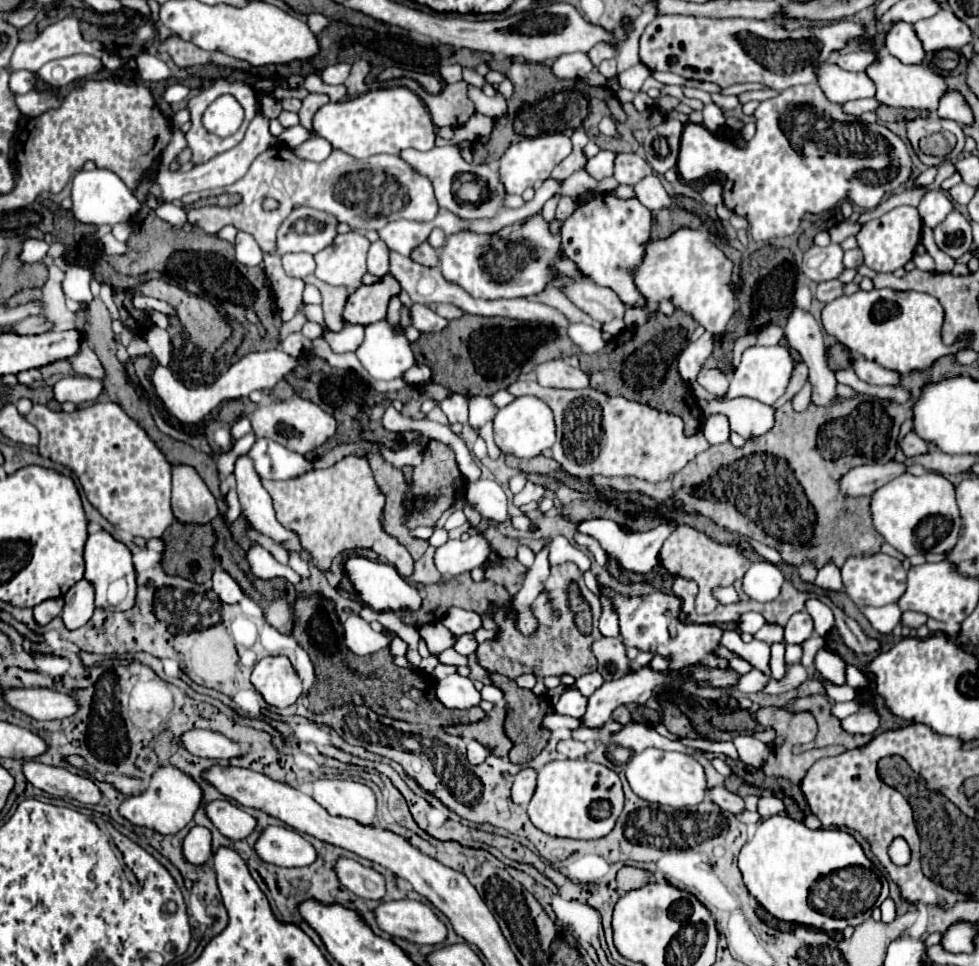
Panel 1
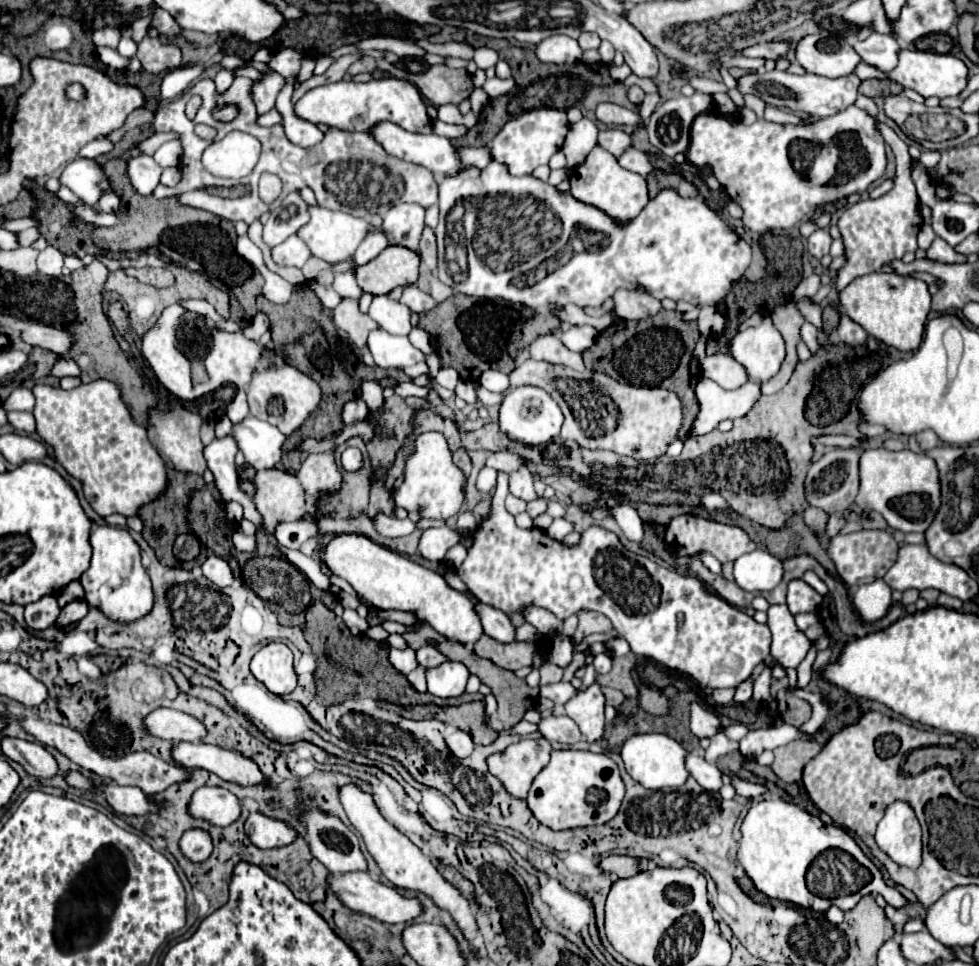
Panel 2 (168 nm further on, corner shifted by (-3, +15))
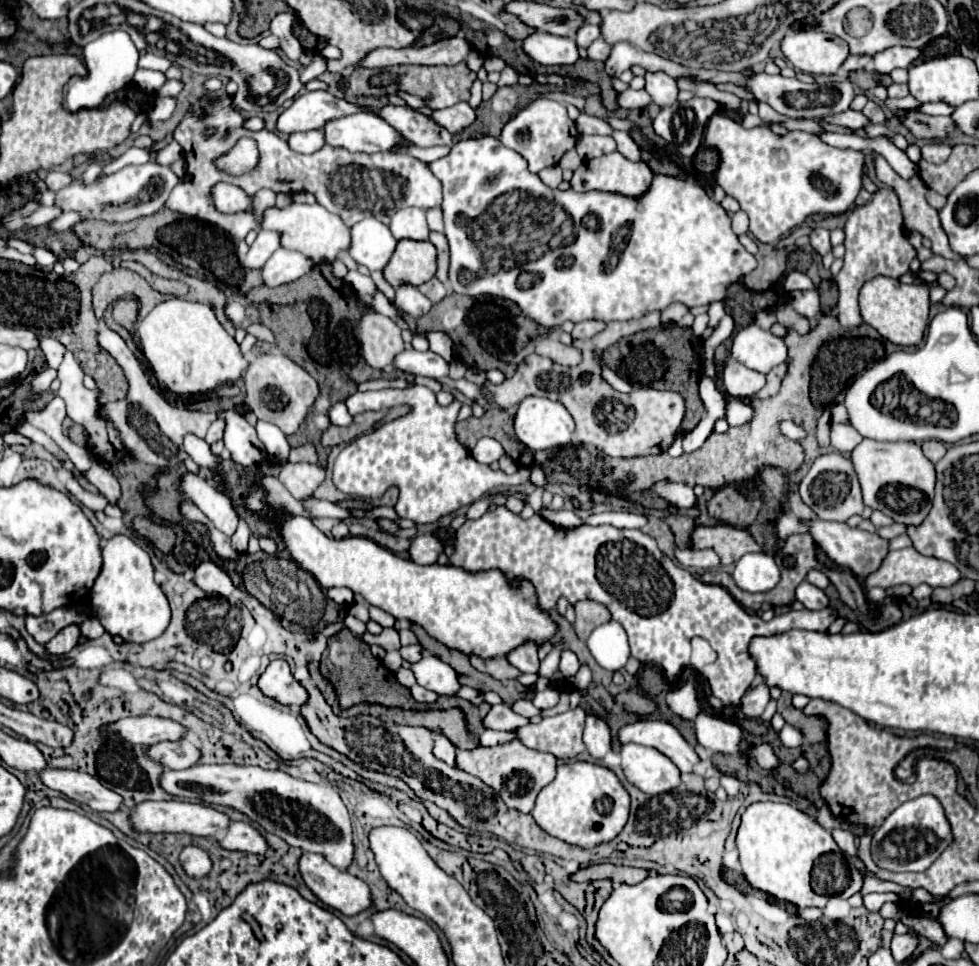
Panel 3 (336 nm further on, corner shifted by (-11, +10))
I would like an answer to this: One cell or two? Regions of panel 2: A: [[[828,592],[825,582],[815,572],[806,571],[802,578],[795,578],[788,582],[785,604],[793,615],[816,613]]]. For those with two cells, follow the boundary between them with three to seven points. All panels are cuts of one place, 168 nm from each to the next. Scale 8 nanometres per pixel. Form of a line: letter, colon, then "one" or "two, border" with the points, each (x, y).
A: two, border (800, 579), (803, 579), (822, 597)

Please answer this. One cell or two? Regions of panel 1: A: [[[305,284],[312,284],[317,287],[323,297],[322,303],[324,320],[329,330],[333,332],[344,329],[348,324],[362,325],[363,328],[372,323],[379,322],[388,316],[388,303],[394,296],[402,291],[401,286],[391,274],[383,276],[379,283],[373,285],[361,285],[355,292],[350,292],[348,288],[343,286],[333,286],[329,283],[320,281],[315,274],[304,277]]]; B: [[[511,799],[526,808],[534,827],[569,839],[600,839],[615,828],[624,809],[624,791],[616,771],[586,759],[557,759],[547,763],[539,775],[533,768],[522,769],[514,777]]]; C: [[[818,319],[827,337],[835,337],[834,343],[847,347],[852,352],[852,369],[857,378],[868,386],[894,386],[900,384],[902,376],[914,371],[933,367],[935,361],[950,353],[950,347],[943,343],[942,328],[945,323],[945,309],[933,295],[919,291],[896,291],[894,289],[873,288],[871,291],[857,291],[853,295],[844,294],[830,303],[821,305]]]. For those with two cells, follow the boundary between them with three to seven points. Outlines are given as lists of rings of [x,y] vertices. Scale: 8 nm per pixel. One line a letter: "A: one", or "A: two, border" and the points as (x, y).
A: two, border (350, 292), (344, 302), (341, 314), (341, 317), (347, 324)
B: two, border (537, 774), (535, 777), (535, 788), (526, 807)
C: two, border (853, 355), (855, 353), (861, 354), (869, 360), (895, 370), (901, 376)

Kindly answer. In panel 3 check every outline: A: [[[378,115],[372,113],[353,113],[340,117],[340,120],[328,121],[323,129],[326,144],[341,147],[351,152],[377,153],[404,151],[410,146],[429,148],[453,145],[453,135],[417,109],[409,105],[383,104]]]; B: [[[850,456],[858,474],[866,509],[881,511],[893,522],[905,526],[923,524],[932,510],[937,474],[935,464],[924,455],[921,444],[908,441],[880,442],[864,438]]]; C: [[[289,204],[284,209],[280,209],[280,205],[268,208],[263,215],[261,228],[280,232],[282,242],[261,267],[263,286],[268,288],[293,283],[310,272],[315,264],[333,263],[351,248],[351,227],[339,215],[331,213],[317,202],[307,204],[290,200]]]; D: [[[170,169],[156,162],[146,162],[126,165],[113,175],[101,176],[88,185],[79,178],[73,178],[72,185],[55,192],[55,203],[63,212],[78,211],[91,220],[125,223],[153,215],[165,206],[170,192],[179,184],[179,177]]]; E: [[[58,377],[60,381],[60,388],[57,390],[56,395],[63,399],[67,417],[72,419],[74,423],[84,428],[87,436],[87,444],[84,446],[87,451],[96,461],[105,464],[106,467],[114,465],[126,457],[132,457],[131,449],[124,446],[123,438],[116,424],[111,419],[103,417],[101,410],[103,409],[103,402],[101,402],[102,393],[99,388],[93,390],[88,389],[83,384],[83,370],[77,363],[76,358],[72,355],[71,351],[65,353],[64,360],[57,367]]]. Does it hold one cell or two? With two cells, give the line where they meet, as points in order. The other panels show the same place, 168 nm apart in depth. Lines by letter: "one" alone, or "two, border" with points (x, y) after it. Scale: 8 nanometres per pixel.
A: two, border (377, 115), (398, 129), (413, 145)
B: one
C: two, border (280, 246), (303, 252), (314, 264)
D: one
E: one

